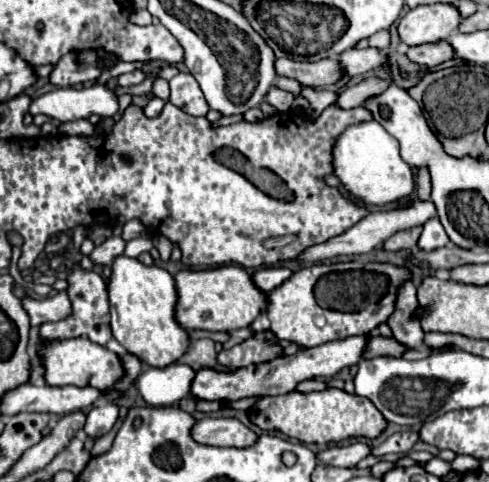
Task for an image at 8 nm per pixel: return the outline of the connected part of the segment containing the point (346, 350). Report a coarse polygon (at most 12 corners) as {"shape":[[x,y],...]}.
{"shape":[[370,335],[330,341],[254,369],[200,369],[192,395],[284,395],[356,365]]}

